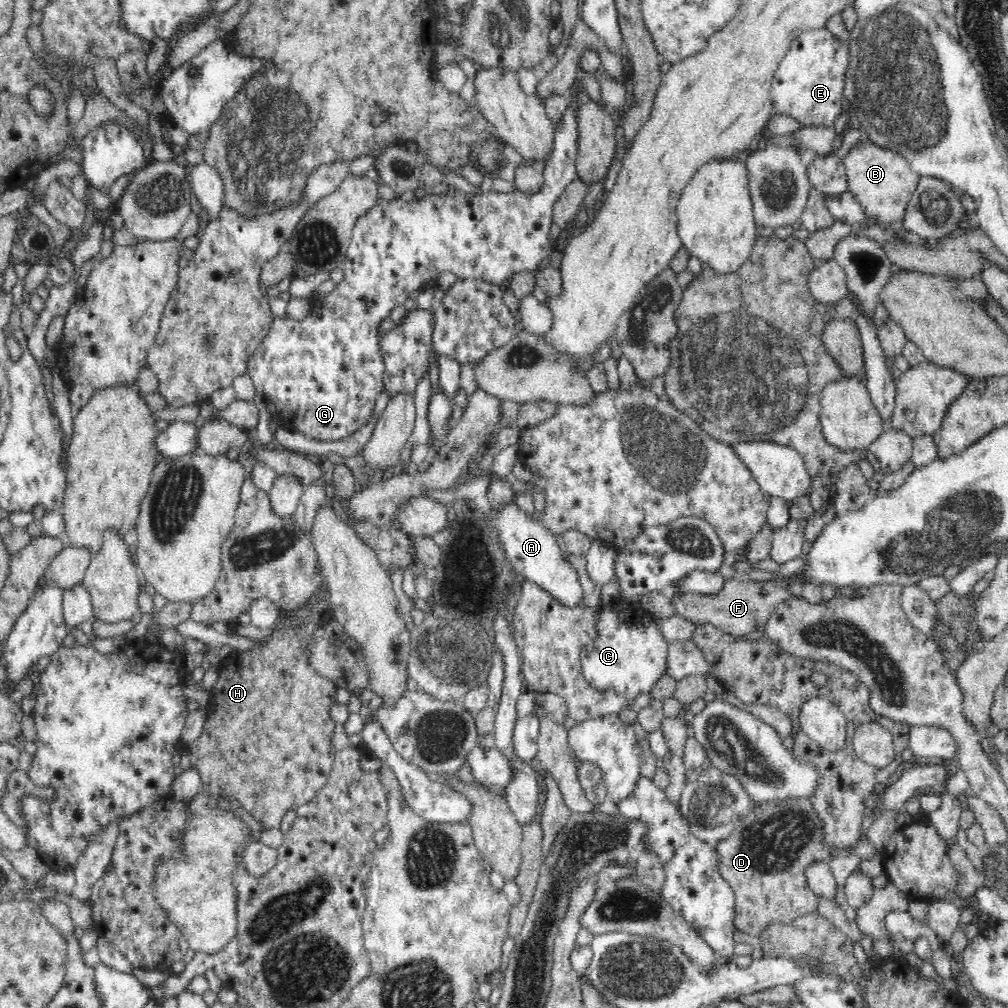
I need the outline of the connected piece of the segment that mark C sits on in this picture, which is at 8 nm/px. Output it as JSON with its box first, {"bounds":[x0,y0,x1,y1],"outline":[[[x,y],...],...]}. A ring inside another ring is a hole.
{"bounds":[580,608,667,701],"outline":[[[610,608],[598,613],[597,635],[580,653],[581,673],[590,688],[614,692],[631,701],[649,692],[666,670],[667,642],[661,637],[656,619],[639,619],[614,612]]]}

